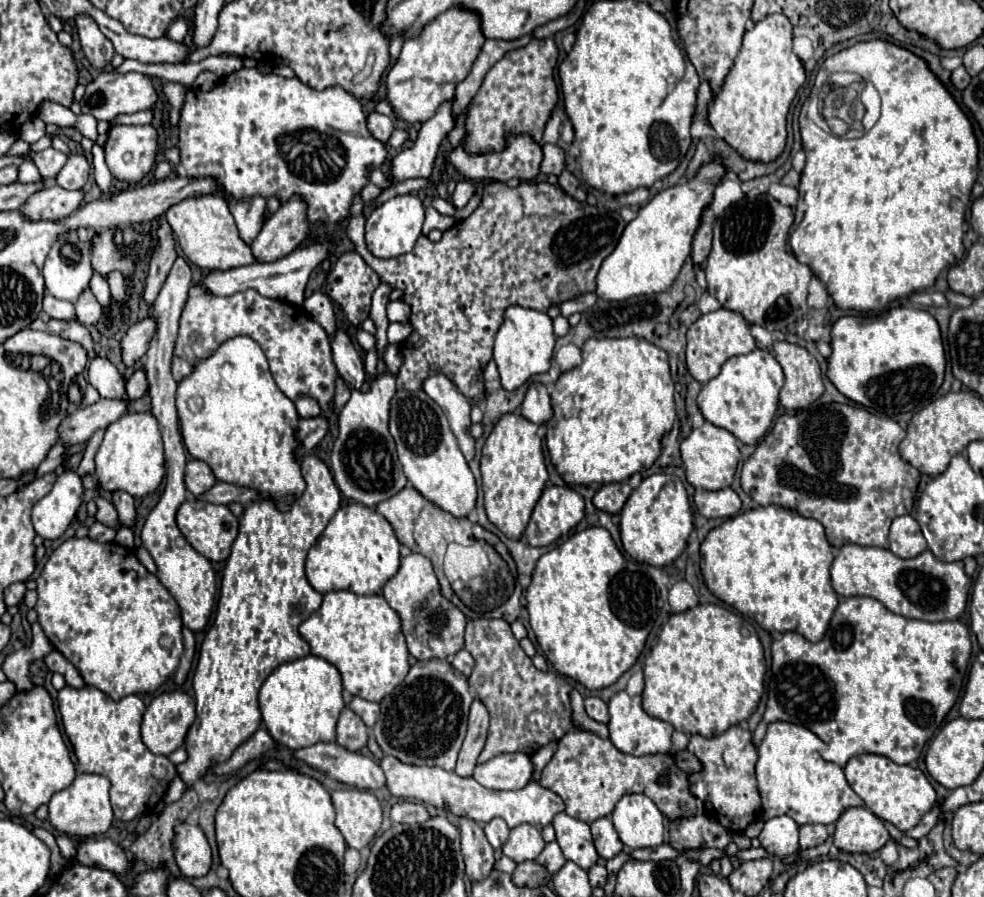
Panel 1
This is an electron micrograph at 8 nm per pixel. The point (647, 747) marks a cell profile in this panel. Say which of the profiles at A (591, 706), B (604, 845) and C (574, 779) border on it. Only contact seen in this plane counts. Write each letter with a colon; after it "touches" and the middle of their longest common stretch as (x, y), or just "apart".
A: touches (608, 713)
B: apart
C: touches (635, 755)

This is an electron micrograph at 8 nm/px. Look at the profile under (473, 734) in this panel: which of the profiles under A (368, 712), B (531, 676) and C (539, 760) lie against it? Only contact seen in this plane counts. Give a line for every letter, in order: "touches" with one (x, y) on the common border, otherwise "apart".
A: apart
B: touches (487, 727)
C: apart

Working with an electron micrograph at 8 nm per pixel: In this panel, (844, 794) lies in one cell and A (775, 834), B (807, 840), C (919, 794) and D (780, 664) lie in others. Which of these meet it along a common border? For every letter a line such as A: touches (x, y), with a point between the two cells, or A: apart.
A: touches (785, 815)
B: touches (813, 823)
C: touches (853, 789)
D: touches (810, 731)

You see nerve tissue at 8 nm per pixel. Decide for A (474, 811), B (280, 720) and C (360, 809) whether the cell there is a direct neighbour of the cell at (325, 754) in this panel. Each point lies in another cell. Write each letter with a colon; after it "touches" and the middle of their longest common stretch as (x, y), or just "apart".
A: touches (384, 773)
B: touches (314, 744)
C: touches (360, 788)

